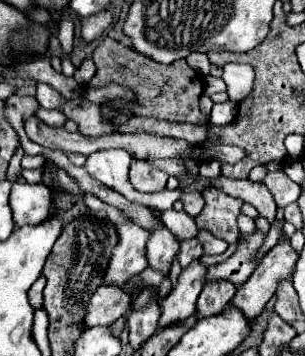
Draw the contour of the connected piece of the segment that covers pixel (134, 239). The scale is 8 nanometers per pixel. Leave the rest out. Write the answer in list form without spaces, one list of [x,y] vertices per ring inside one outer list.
[[[131,217],[119,225],[119,247],[111,257],[105,283],[123,283],[147,267],[145,245],[151,237],[149,229],[139,227]]]

